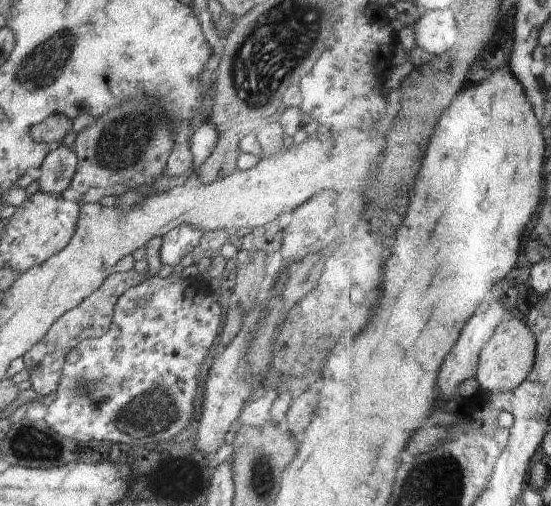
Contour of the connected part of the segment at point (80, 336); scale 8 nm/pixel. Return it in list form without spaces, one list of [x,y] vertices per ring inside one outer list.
[[[135,269],[126,273],[113,273],[109,278],[106,278],[98,290],[90,294],[78,307],[58,318],[46,336],[22,356],[22,360],[26,364],[25,368],[30,373],[30,384],[32,384],[30,391],[35,400],[42,399],[45,395],[58,390],[58,382],[60,382],[58,378],[62,376],[62,366],[64,366],[70,350],[86,339],[99,338],[106,334],[112,325],[118,298],[126,290],[141,284],[147,279],[146,275],[147,273],[136,272]]]

